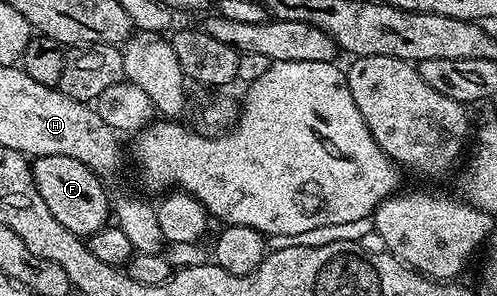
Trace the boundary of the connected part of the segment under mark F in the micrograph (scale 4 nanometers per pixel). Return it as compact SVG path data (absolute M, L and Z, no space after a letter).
M51 154L50 156L39 156L32 161L33 177L39 194L43 194L43 202L47 202L47 210L67 230L71 230L77 236L88 238L95 235L101 228L106 227L111 220L111 196L105 193L102 177L70 156L63 154Z

